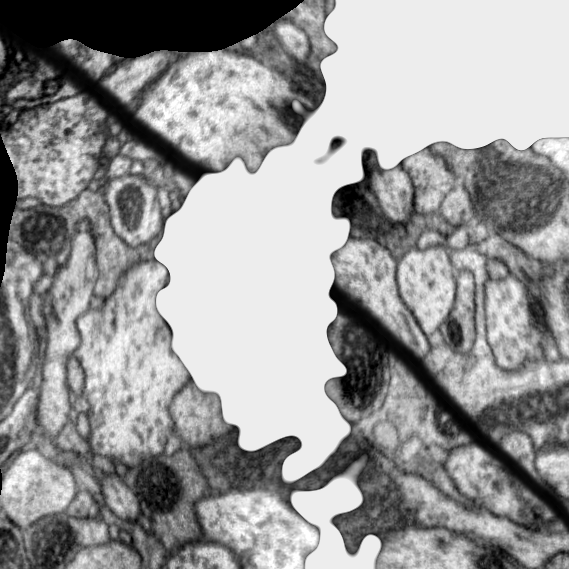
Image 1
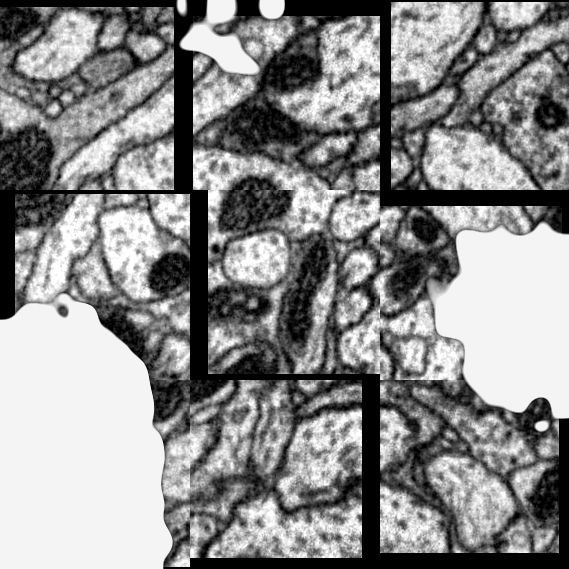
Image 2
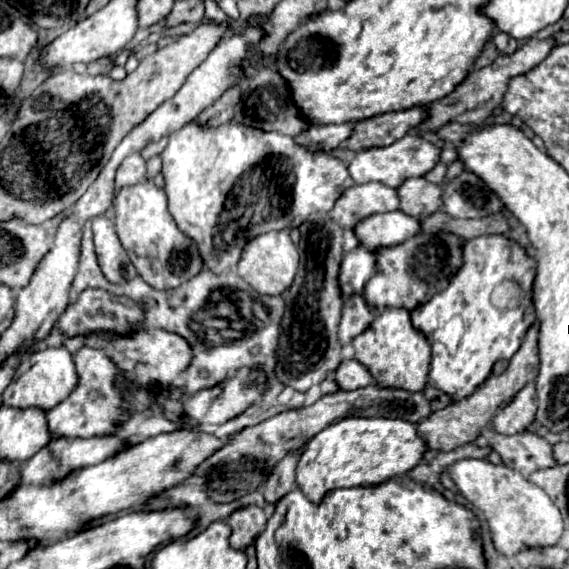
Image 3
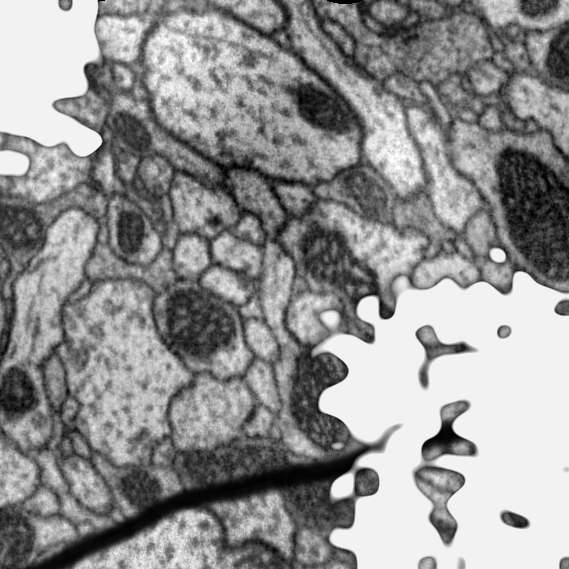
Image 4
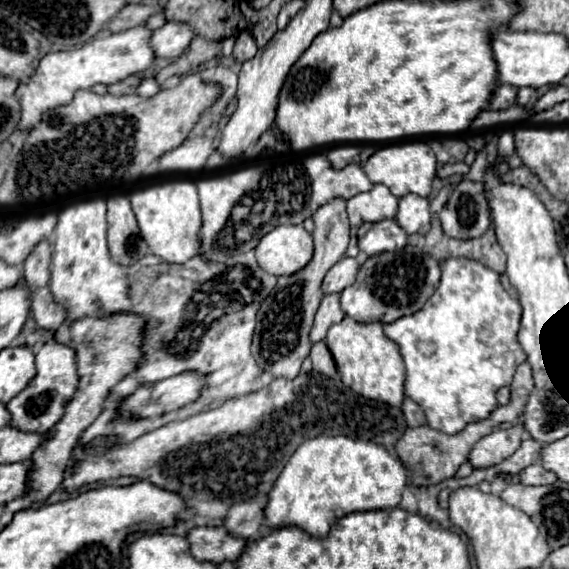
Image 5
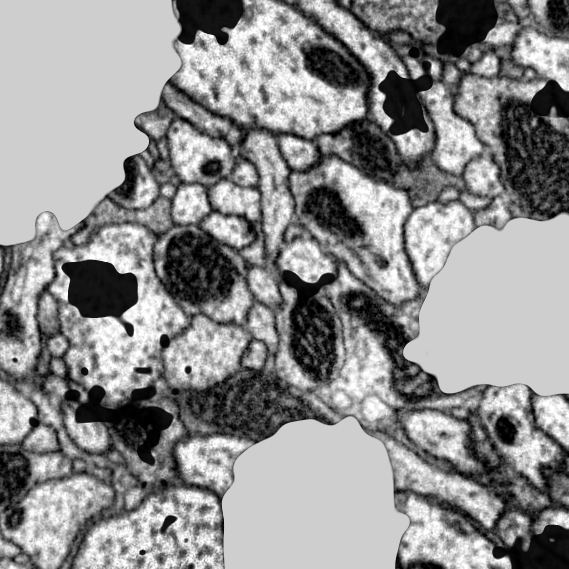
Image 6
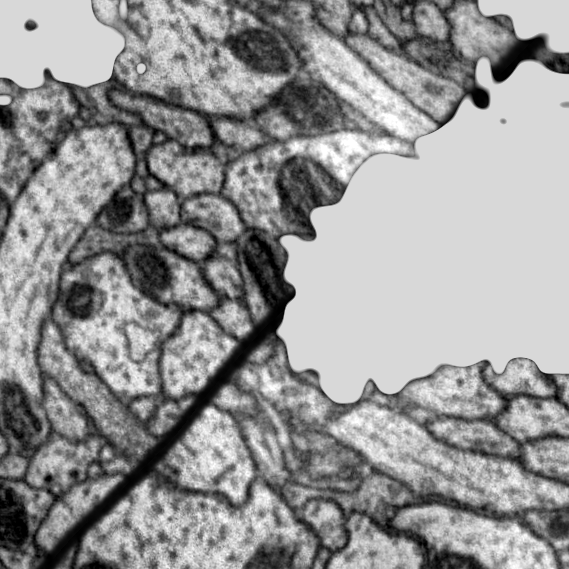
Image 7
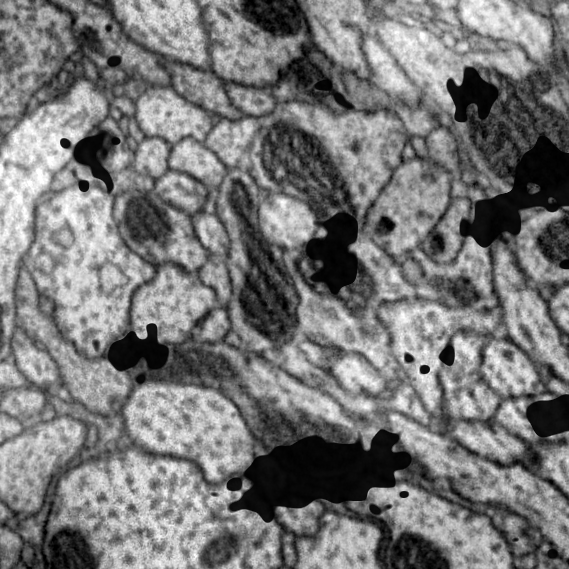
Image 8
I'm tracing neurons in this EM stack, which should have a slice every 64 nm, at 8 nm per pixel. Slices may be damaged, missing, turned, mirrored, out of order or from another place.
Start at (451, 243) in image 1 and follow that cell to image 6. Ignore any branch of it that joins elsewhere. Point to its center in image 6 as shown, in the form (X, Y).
(474, 203)

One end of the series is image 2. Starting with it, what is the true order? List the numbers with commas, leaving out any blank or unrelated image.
2, 7, 3, 8, 5, 4, 6, 1

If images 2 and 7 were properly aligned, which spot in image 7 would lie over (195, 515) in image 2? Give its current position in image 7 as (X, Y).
(328, 494)

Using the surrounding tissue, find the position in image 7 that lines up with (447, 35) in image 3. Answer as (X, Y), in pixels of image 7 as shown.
(129, 28)

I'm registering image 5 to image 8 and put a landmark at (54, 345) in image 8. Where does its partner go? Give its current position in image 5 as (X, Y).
(484, 424)

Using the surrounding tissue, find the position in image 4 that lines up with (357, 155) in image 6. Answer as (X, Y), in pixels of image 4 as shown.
(360, 208)

